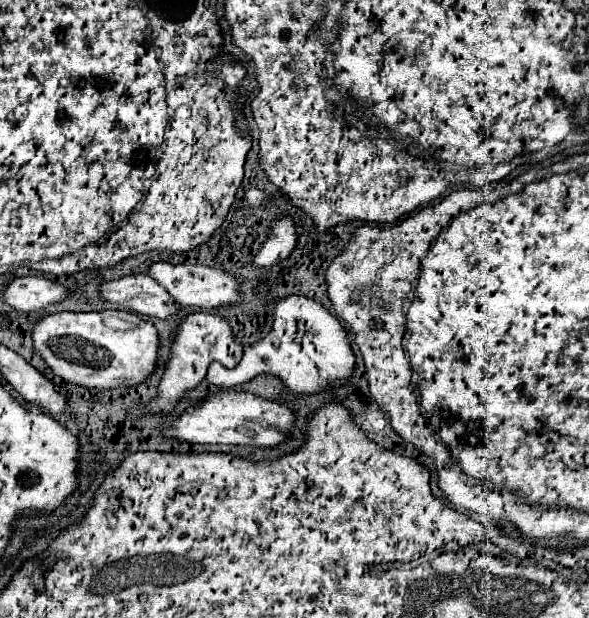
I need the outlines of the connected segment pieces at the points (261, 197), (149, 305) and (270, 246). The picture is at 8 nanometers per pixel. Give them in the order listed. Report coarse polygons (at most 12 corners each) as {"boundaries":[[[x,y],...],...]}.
{"boundaries":[[[259,188],[245,192],[249,206],[255,208],[265,202],[267,194]],[[147,274],[103,282],[121,310],[161,320],[181,310]],[[293,220],[273,222],[267,242],[253,264],[271,268],[297,244]]]}

